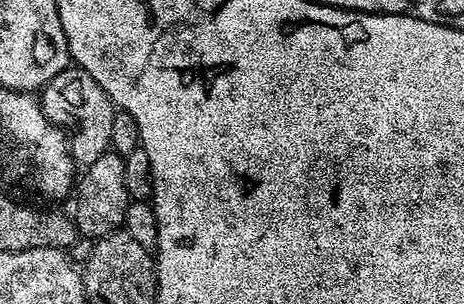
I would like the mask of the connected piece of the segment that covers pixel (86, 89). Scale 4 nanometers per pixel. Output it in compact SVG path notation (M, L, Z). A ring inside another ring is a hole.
M71 65L64 72L43 86L40 91L42 110L60 129L66 131L66 140L70 144L70 155L79 167L85 168L97 160L99 156L110 150L112 140L112 120L116 107L110 101L104 88L88 76L80 67Z

